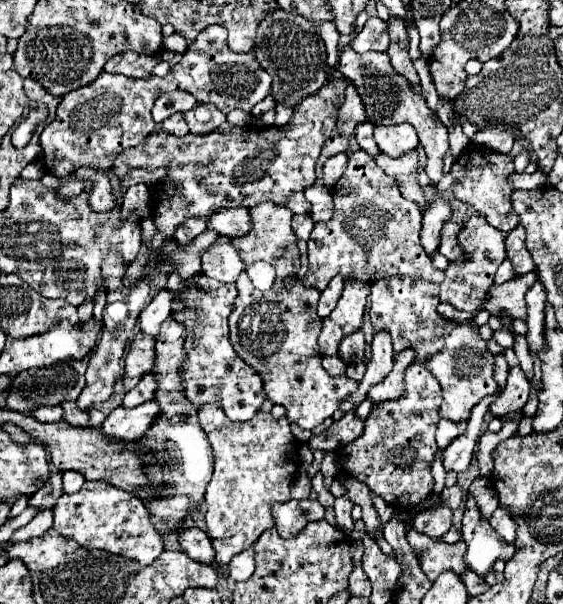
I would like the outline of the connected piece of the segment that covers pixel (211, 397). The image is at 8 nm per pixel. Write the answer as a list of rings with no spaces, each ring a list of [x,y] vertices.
[[[195,274],[183,280],[181,290],[169,290],[173,294],[171,318],[187,328],[185,338],[185,360],[179,368],[179,378],[185,386],[185,398],[193,402],[195,408],[203,404],[221,404],[229,420],[249,420],[255,416],[265,400],[263,382],[253,368],[249,368],[229,344],[227,318],[237,296],[235,284],[213,280],[205,274]]]

